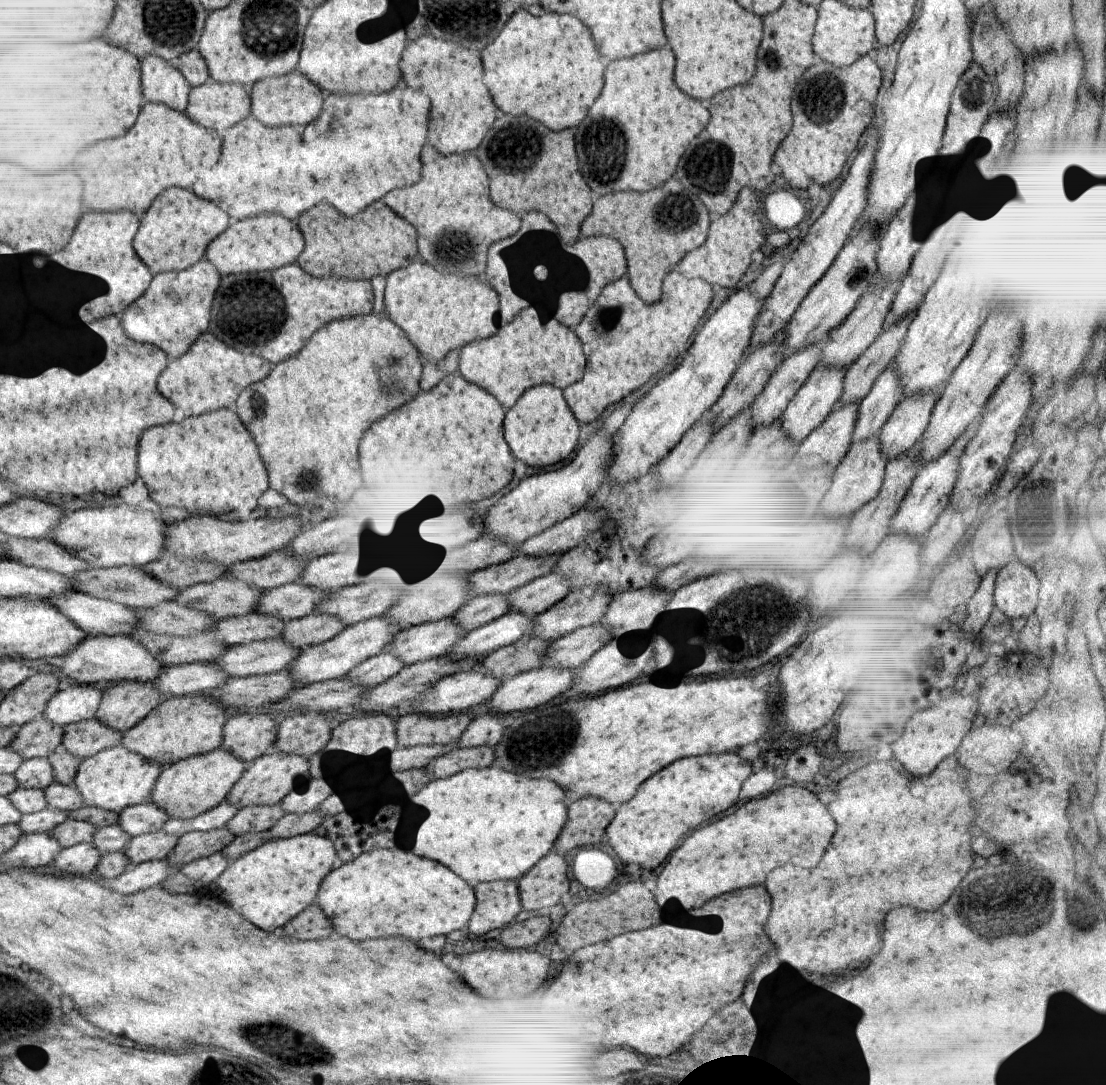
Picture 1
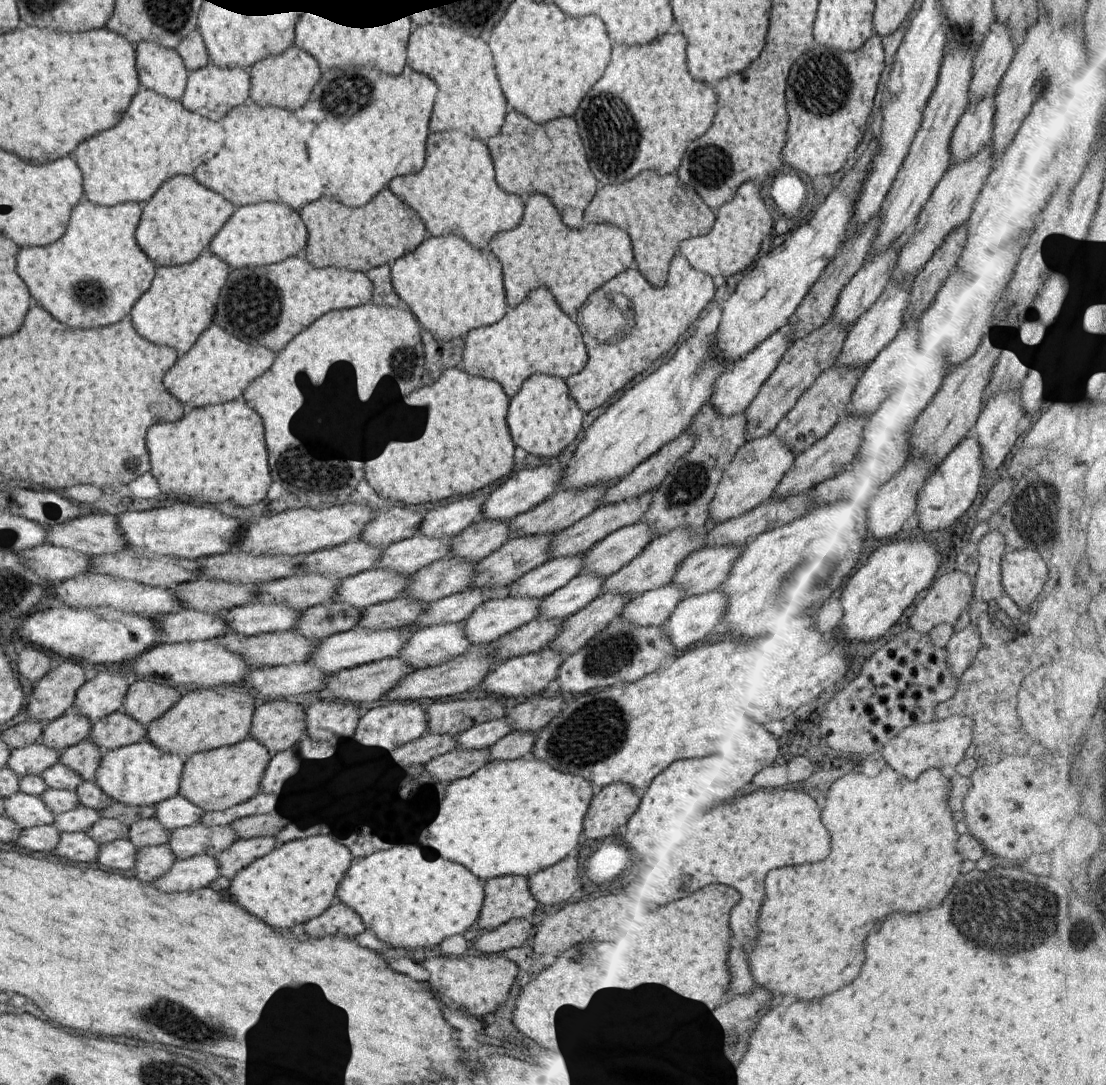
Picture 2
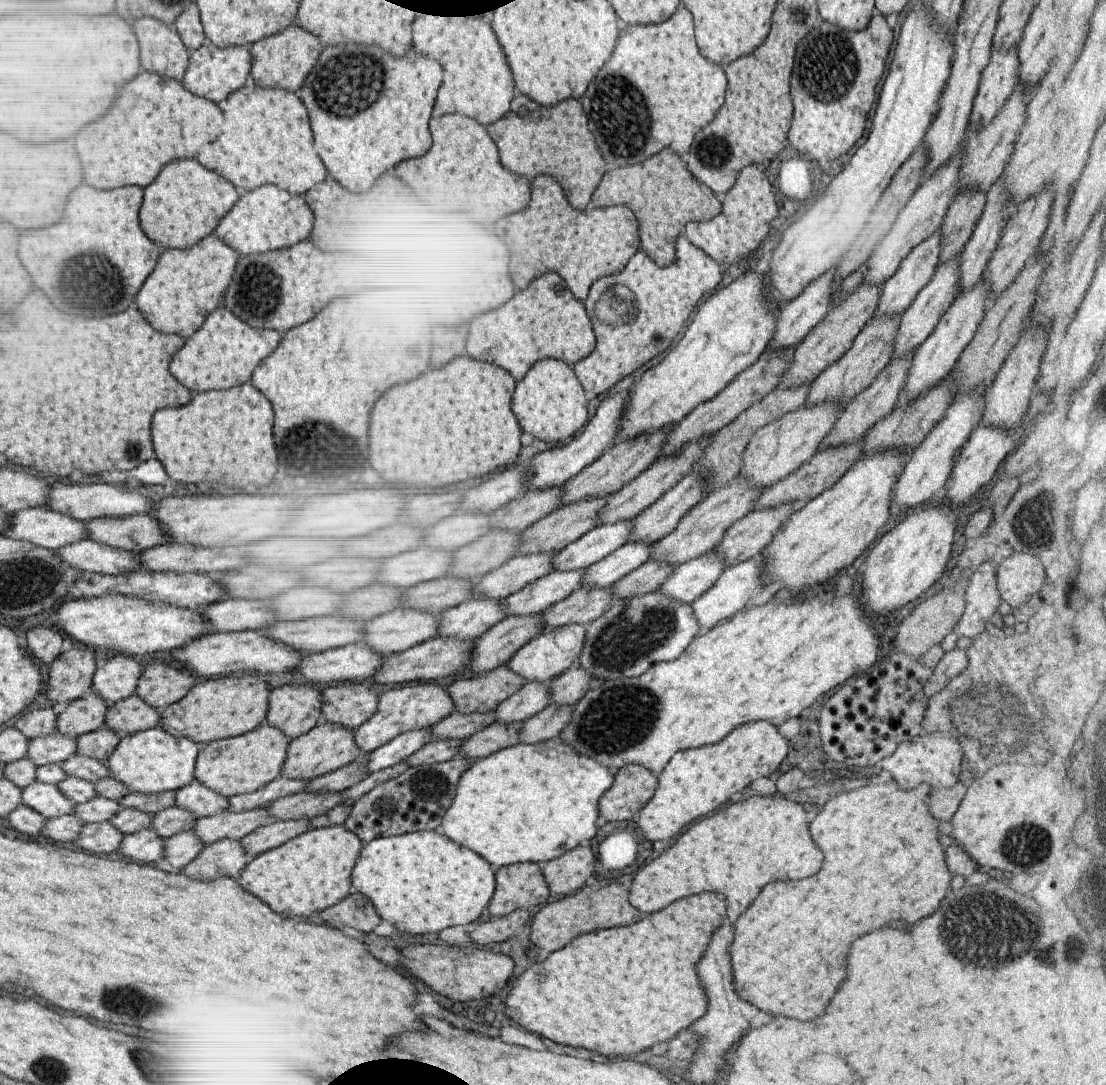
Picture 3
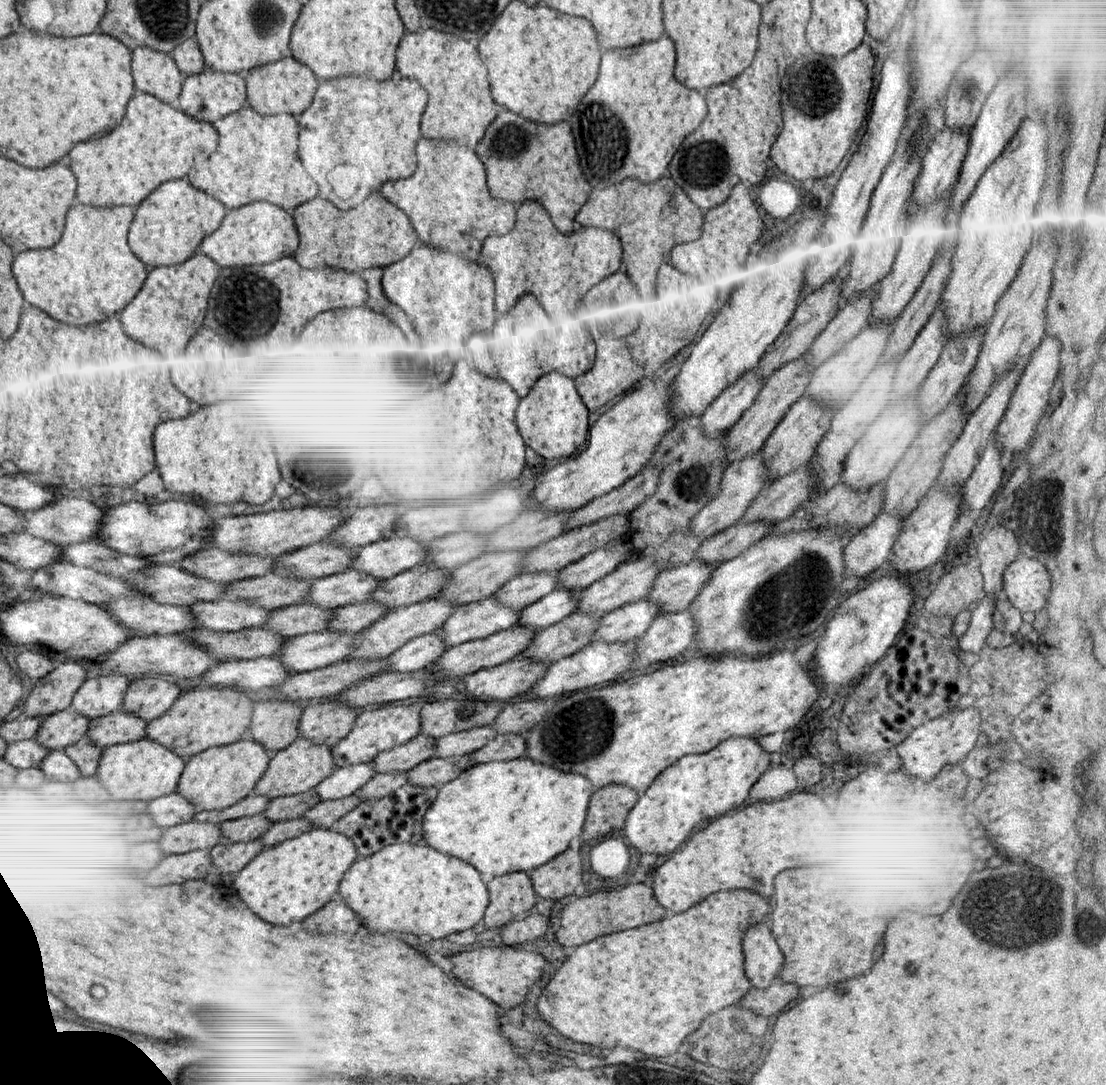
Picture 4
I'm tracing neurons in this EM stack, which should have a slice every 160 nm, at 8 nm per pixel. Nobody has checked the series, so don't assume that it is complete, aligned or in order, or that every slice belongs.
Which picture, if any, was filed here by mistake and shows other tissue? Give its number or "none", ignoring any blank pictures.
none

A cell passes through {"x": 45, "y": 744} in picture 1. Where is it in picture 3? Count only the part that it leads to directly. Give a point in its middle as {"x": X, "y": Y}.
{"x": 85, "y": 716}

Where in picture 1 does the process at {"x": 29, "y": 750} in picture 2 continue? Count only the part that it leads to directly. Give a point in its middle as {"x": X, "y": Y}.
{"x": 1, "y": 761}

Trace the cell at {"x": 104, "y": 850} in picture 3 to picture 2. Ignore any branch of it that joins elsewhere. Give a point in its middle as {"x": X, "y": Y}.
{"x": 72, "y": 846}

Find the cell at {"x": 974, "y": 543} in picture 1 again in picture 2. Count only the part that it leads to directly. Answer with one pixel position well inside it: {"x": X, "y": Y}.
{"x": 992, "y": 550}

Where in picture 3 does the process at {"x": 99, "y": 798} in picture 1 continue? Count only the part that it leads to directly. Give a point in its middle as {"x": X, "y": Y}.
{"x": 151, "y": 761}

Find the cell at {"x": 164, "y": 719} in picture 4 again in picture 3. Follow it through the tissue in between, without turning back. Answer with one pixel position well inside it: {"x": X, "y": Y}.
{"x": 225, "y": 707}

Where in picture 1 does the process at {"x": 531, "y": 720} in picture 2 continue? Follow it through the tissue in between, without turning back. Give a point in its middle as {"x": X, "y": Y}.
{"x": 487, "y": 730}

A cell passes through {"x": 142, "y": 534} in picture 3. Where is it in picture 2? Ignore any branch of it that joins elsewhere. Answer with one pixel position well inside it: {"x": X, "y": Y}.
{"x": 93, "y": 534}

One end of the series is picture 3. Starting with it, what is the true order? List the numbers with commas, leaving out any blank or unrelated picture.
3, 2, 4, 1

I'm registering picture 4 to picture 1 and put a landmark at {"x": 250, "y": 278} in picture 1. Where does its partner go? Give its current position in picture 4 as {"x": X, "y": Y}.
{"x": 241, "y": 279}

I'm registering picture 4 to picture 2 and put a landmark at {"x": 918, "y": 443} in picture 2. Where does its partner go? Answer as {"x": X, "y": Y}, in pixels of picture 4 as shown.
{"x": 923, "y": 449}

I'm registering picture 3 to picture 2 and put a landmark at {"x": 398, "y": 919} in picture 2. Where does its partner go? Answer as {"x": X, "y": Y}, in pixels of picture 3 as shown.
{"x": 402, "y": 912}

